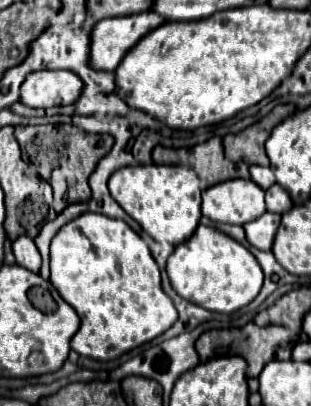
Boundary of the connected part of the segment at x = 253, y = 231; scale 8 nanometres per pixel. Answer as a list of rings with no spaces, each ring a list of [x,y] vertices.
[[[263,213],[259,219],[255,221],[249,221],[243,229],[247,233],[247,241],[257,247],[257,249],[263,249],[263,251],[269,251],[271,245],[273,245],[273,237],[277,233],[277,227],[279,227],[279,221],[281,221],[281,215],[279,213]]]

